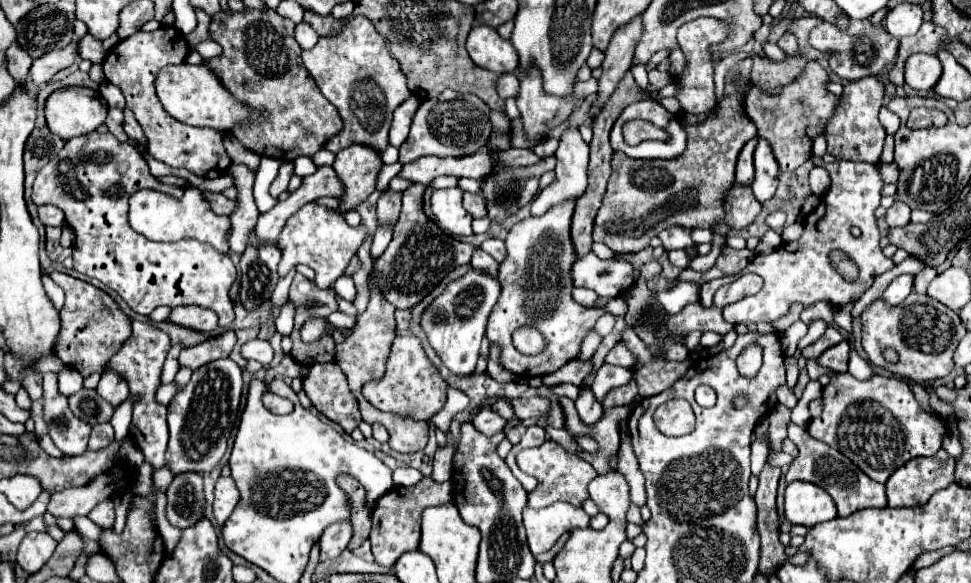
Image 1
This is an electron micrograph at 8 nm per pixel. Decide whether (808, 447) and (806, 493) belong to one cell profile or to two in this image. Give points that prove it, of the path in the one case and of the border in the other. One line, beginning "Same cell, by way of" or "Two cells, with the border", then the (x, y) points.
Two cells, with the border (788, 483), (803, 481), (823, 488), (835, 501), (838, 517)

